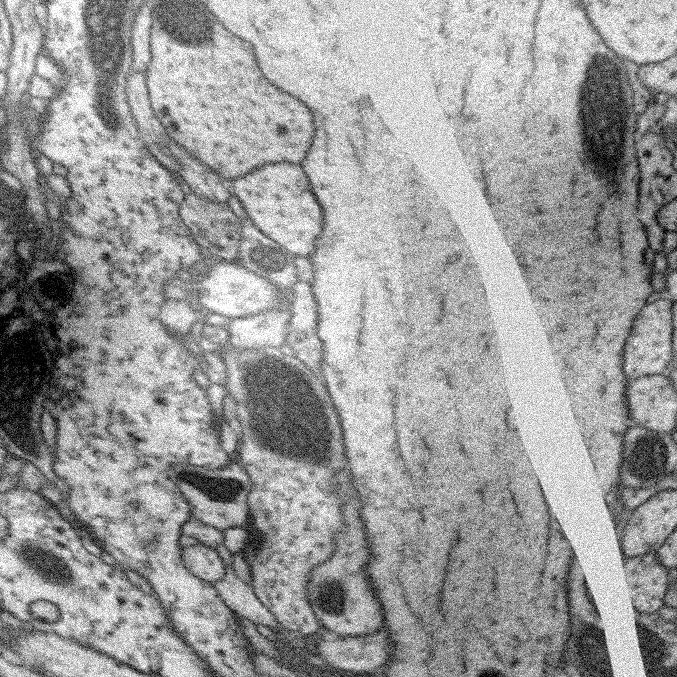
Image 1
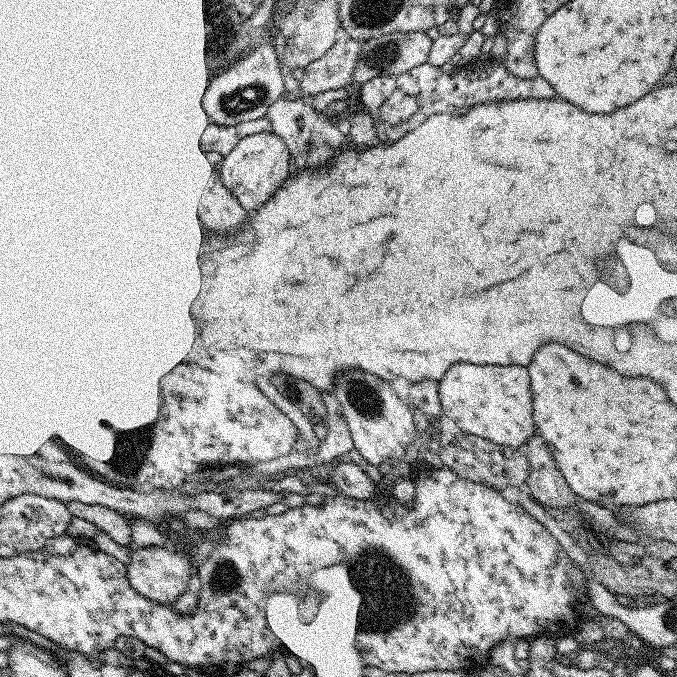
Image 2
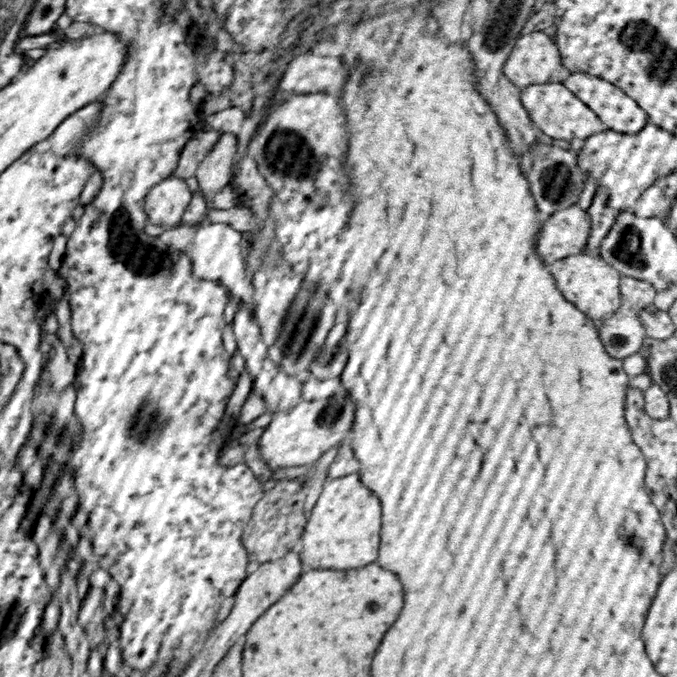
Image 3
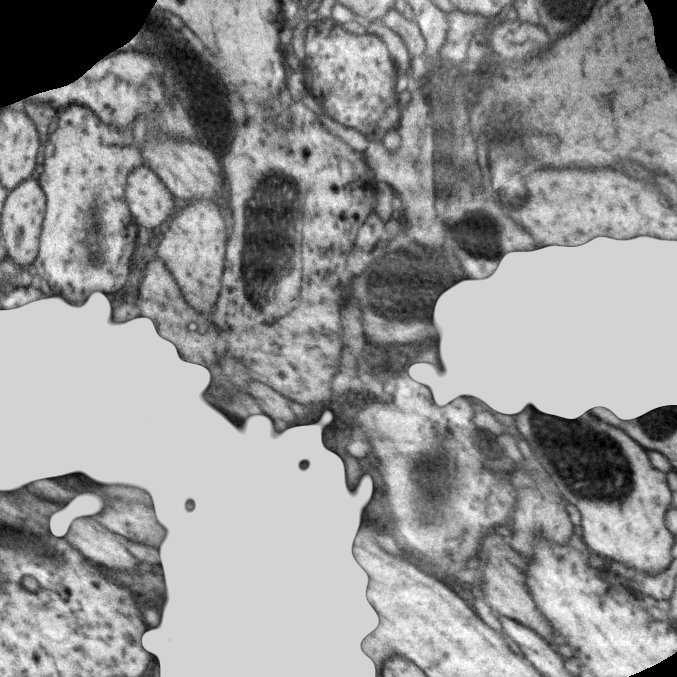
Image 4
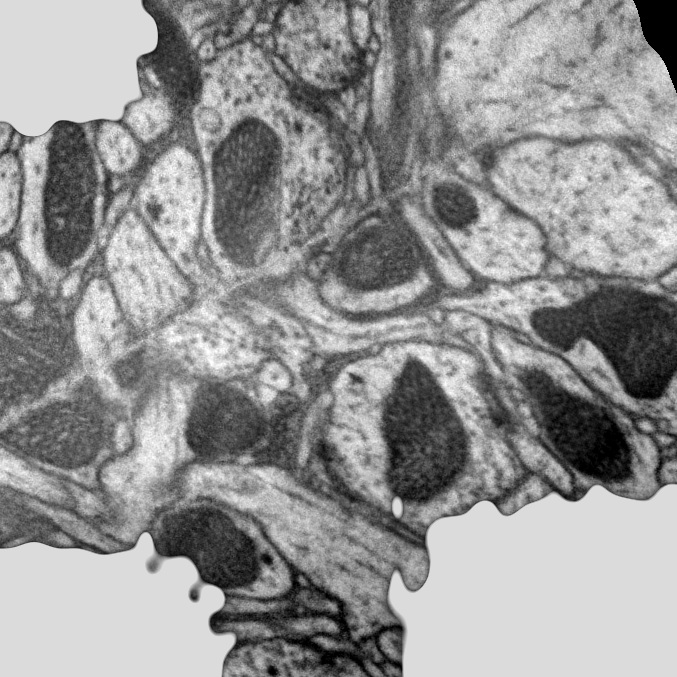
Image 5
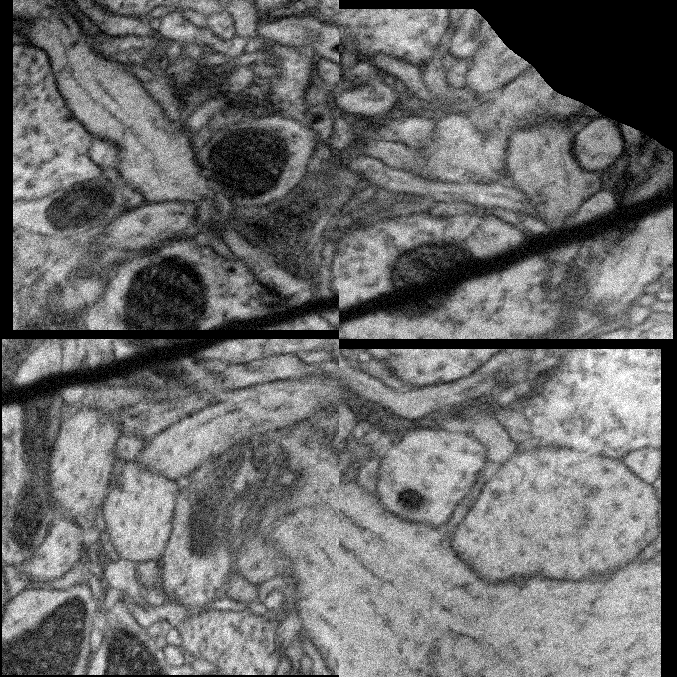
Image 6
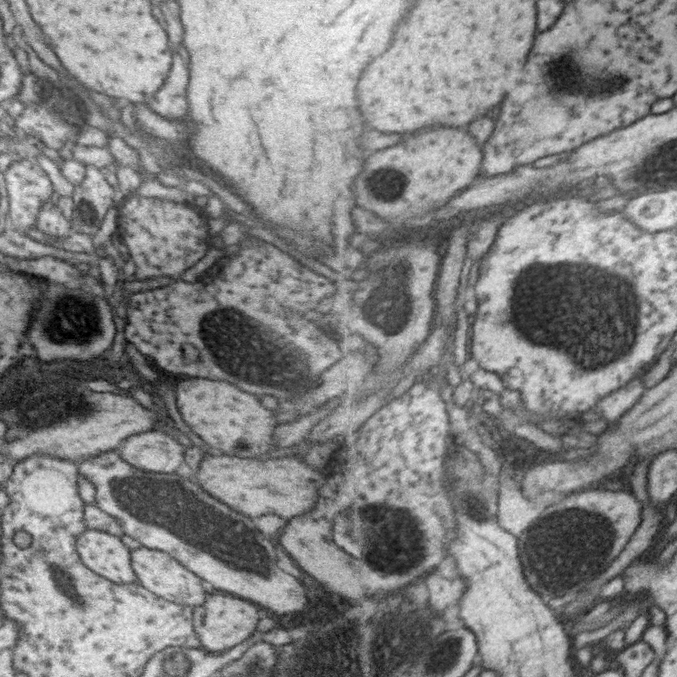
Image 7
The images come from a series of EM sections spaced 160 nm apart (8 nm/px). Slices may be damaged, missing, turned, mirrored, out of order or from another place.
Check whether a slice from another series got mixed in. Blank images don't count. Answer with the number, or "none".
none

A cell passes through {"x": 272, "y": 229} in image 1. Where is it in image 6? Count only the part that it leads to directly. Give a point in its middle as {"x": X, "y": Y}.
{"x": 425, "y": 475}

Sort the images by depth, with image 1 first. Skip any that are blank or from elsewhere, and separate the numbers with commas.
1, 3, 2, 6, 7, 5, 4

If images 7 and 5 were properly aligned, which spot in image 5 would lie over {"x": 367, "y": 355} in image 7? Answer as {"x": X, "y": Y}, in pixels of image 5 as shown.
{"x": 289, "y": 278}

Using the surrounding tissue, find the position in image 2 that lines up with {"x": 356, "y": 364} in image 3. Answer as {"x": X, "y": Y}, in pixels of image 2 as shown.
{"x": 324, "y": 386}

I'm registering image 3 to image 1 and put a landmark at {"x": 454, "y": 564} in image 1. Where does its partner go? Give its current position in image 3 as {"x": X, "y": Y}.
{"x": 398, "y": 130}

